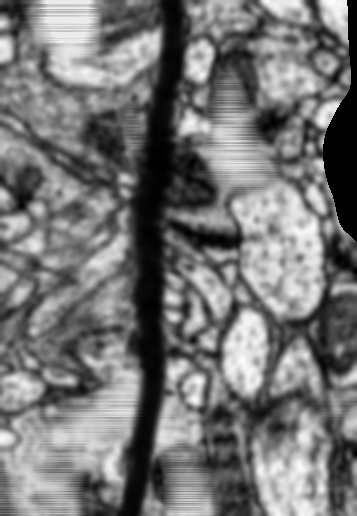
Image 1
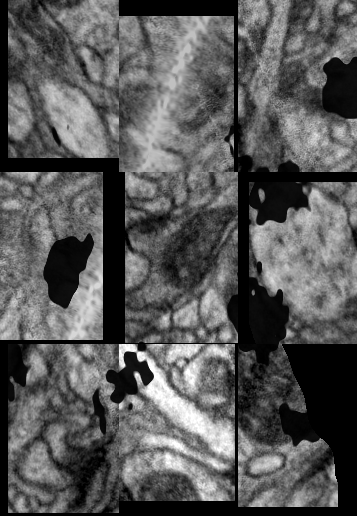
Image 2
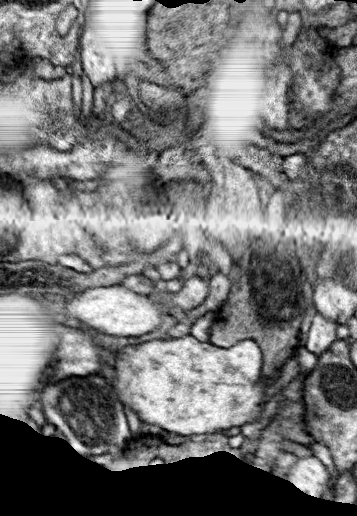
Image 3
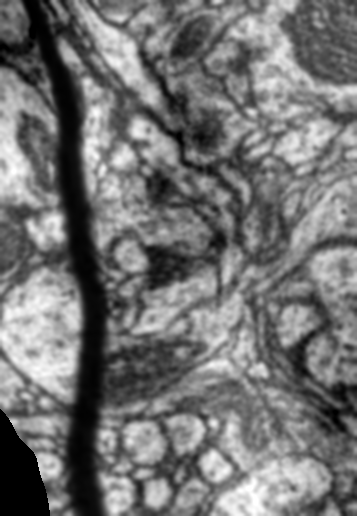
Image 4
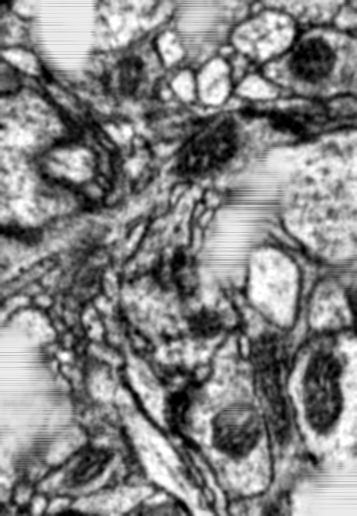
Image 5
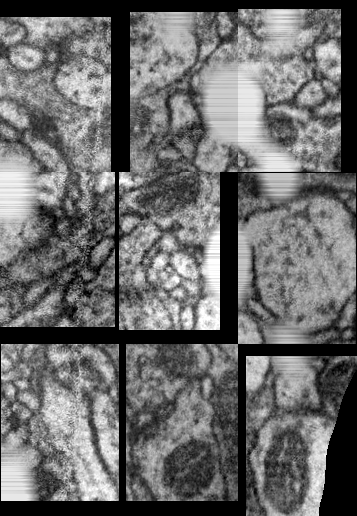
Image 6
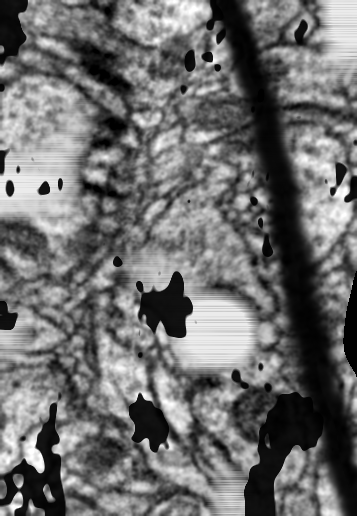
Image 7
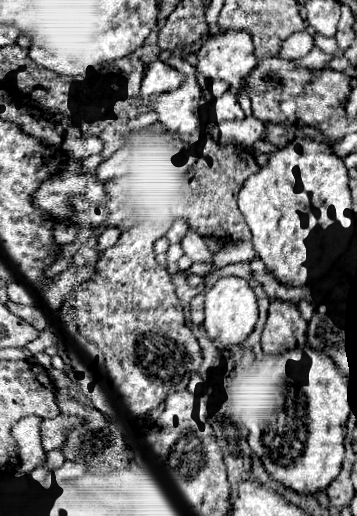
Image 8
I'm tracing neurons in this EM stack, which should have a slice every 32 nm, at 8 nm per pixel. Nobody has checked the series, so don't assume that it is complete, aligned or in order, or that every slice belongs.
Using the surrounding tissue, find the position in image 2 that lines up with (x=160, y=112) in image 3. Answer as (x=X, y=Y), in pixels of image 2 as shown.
(x=31, y=235)

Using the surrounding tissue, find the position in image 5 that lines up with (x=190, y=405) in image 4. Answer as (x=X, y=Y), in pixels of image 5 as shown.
(x=180, y=111)

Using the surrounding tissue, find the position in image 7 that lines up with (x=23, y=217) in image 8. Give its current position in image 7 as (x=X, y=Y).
(x=75, y=189)

